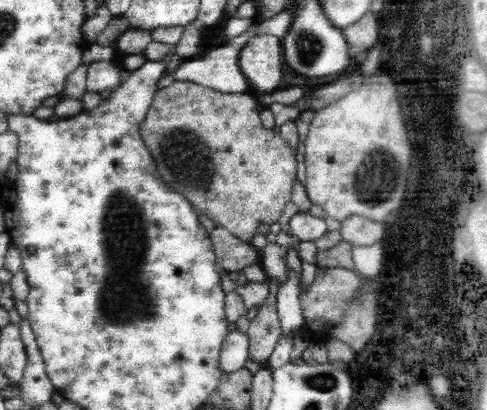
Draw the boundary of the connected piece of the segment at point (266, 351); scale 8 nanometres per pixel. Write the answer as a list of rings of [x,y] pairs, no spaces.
[[[276,280],[267,281],[269,296],[260,304],[255,318],[250,320],[248,331],[248,361],[263,365],[271,356],[277,340],[283,336],[277,314],[277,292],[280,285]]]

